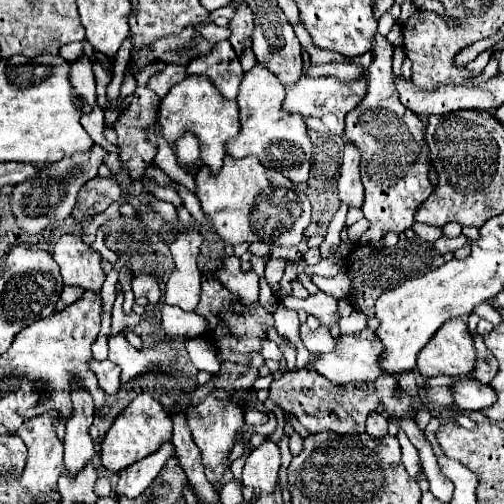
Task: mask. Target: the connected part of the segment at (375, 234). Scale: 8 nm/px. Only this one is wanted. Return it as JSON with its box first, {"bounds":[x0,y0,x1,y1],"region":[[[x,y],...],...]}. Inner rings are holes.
{"bounds":[345,35,433,243],"region":[[[377,35],[373,47],[375,61],[369,67],[367,99],[359,103],[351,115],[347,115],[345,137],[361,149],[361,179],[365,187],[365,199],[361,205],[363,215],[371,227],[361,235],[359,243],[377,243],[385,233],[403,233],[415,223],[415,211],[433,193],[427,179],[427,149],[423,143],[423,121],[417,113],[407,109],[399,101],[395,91],[395,75],[391,71],[393,45]]]}

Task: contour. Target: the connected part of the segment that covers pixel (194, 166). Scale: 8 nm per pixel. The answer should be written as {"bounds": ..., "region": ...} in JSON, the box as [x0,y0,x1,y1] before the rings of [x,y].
{"bounds":[173,131,201,175],"region":[[[187,131],[183,133],[179,139],[173,141],[173,151],[177,157],[177,163],[183,171],[197,175],[199,173],[199,165],[201,165],[201,155],[199,155],[199,139]]]}

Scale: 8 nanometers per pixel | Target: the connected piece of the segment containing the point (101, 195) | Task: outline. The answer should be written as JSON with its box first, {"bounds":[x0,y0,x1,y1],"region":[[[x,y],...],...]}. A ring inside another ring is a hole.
{"bounds":[71,177,121,219],"region":[[[95,177],[91,181],[87,181],[79,195],[77,195],[77,203],[75,203],[75,211],[71,213],[75,219],[89,219],[101,211],[105,211],[113,201],[117,201],[121,197],[121,189],[115,181],[115,177],[105,179],[105,177]]]}

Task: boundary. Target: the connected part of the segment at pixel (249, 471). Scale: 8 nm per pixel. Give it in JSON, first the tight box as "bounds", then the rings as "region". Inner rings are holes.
{"bounds":[243,441,279,493],"region":[[[265,441],[259,449],[251,451],[243,467],[243,485],[261,493],[273,493],[279,485],[279,447],[273,441]]]}

